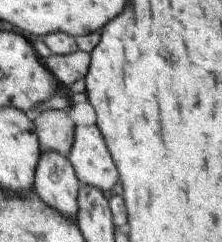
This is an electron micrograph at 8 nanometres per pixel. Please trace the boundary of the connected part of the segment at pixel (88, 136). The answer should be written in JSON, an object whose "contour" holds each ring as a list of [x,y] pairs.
{"contour":[[[96,124],[74,126],[73,141],[67,156],[79,183],[101,191],[109,191],[117,183],[115,165]]]}

